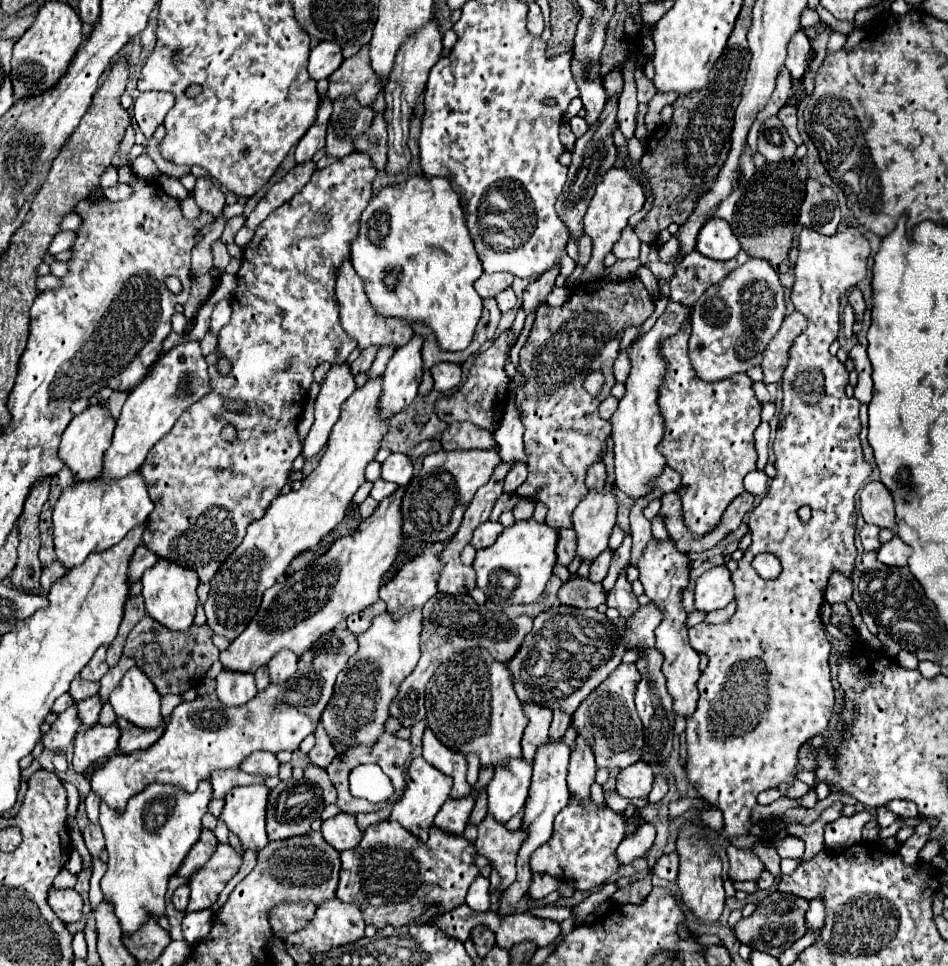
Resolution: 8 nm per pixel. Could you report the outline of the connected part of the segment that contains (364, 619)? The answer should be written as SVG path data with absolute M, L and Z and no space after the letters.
M376 600L376 602L370 604L368 608L364 608L362 612L354 612L354 614L348 618L348 630L354 632L356 636L362 634L364 630L368 630L372 618L374 618L376 614L384 612L384 610L386 610L386 604L384 604L382 600Z

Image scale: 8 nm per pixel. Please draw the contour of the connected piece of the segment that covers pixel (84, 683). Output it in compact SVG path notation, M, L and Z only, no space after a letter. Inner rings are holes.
M74 678L68 694L72 696L74 702L82 702L84 698L98 694L98 690L100 690L100 682L88 682L88 680L82 680L82 678Z

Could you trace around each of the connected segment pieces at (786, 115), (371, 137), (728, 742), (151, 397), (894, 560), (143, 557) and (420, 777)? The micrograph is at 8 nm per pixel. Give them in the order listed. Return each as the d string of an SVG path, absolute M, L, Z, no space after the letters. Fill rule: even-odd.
M792 104L782 106L780 112L778 112L778 118L782 120L782 124L784 124L784 128L788 130L790 138L792 138L796 144L802 144L802 138L800 138L798 128L796 128L796 106L792 106Z
M378 114L374 120L372 120L372 126L356 136L356 140L352 142L356 152L366 152L378 170L384 170L386 166L386 152L388 152L388 144L386 144L386 120L384 120L384 114Z
M802 228L798 238L798 260L792 266L794 284L790 300L794 310L808 320L806 330L794 340L790 348L790 360L782 378L782 408L780 424L774 440L776 454L776 478L772 480L766 496L752 510L748 526L752 532L752 544L738 562L738 570L732 574L736 586L738 608L734 616L724 624L696 624L690 628L690 646L698 654L708 656L708 668L698 680L700 700L692 716L686 718L686 742L688 742L688 778L698 790L698 796L706 802L716 802L716 808L724 814L722 838L732 838L750 832L750 810L756 806L756 796L762 790L776 788L796 772L800 746L826 730L832 708L834 690L830 682L830 642L822 628L820 606L824 602L824 590L832 570L842 570L846 576L854 570L856 546L856 512L854 496L860 484L870 476L872 468L864 462L860 446L860 402L848 398L844 388L848 384L846 366L828 352L840 330L840 296L866 278L870 244L858 228L846 228L834 236L820 236L810 228ZM808 504L812 518L802 522L796 514L800 506ZM770 552L782 562L782 572L774 580L760 578L752 568L756 554Z
M188 340L186 344L164 352L152 364L148 376L136 388L130 390L114 430L112 446L104 454L104 468L100 476L104 480L116 480L128 476L130 472L136 472L146 460L146 454L160 440L160 436L164 436L174 426L174 422L188 406L192 406L202 396L210 394L210 390L212 388L208 382L206 360L196 340Z
M894 536L890 542L882 544L882 548L878 550L878 560L882 560L888 566L906 566L910 554L912 548L904 544L898 536Z
M138 546L138 550L134 552L134 556L132 556L132 560L130 560L130 580L132 578L142 578L142 574L144 574L144 570L148 570L148 568L152 568L154 564L156 564L156 560L158 560L158 554L156 552L152 552L148 546Z
M418 756L418 758L412 760L412 764L408 768L406 792L396 802L390 818L398 820L408 832L412 832L416 838L420 838L424 842L424 840L428 840L428 830L430 830L430 826L434 822L434 816L438 814L438 810L442 808L442 804L450 796L450 788L452 788L452 778L438 772L432 764L428 764L422 756Z

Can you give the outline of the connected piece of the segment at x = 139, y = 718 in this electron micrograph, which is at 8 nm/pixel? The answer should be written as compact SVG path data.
M138 666L122 676L120 684L110 694L110 704L116 716L140 728L156 728L164 720L160 714L160 694Z

